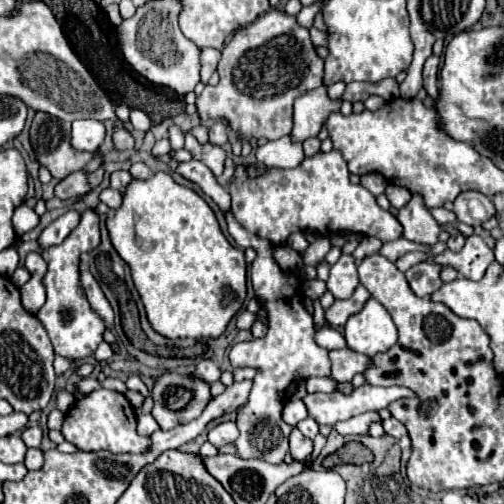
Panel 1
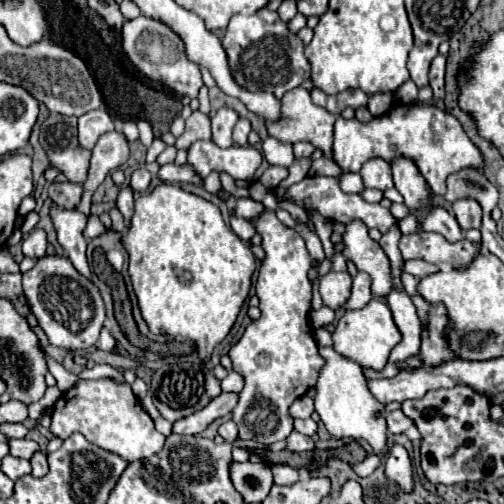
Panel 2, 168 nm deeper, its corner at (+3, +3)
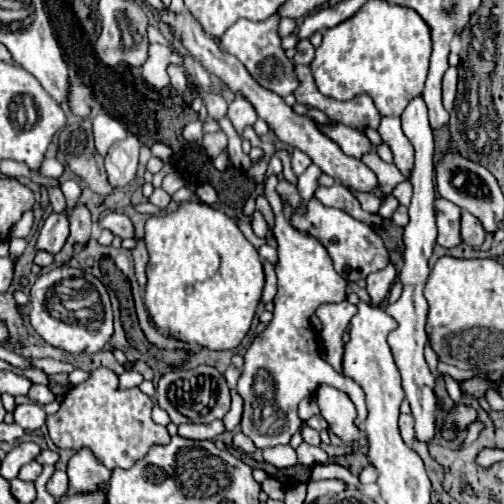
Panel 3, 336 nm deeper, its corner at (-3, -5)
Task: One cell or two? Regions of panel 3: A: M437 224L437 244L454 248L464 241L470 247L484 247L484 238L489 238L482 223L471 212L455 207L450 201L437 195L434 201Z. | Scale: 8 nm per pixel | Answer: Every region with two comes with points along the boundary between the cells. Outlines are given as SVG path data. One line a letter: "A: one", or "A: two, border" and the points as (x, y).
A: two, border (462, 210), (460, 215), (460, 237), (463, 240)

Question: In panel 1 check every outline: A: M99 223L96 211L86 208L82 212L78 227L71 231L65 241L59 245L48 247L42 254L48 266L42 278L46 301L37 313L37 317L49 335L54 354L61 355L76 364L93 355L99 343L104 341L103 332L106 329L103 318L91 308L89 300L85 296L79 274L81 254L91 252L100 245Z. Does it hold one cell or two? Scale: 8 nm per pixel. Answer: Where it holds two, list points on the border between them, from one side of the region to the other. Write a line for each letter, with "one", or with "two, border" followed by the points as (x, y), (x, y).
A: one

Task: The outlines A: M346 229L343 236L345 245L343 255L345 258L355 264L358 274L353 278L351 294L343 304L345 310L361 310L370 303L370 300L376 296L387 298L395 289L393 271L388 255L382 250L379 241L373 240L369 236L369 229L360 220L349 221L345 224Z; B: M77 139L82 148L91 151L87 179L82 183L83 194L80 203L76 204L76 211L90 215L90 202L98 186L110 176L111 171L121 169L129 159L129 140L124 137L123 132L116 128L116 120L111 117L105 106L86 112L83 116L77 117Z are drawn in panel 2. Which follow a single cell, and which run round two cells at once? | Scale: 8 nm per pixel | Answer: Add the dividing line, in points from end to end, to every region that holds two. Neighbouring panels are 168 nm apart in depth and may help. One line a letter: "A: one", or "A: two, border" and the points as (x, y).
A: two, border (358, 271), (363, 271), (370, 278), (370, 291), (373, 295)
B: two, border (116, 128), (104, 133), (95, 142), (91, 151)

